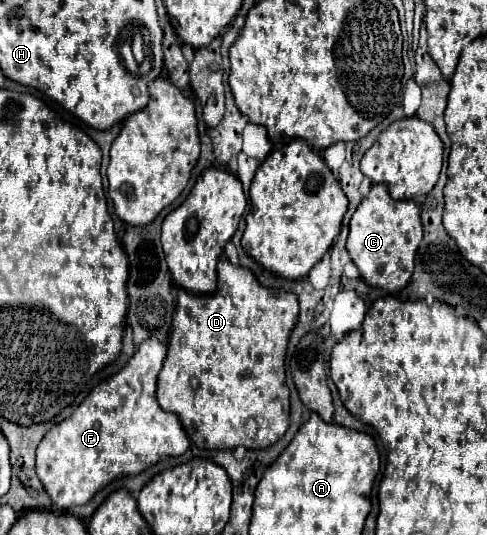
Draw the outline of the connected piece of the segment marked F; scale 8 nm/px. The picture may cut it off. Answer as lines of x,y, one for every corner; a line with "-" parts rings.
155,338
145,340
125,368
95,386
73,416
51,428
41,440
35,470
57,510
83,506
115,478
137,476
167,456
185,454
189,438
179,418
163,412
155,398
157,374
165,354
165,344

